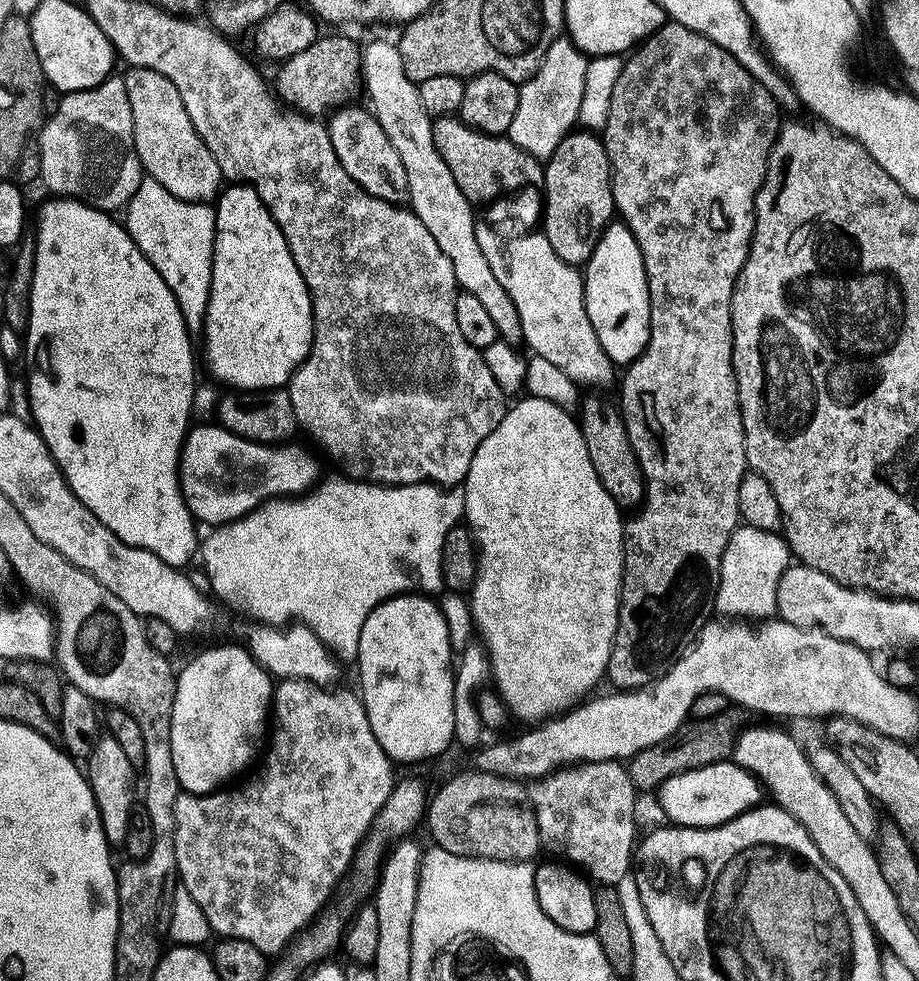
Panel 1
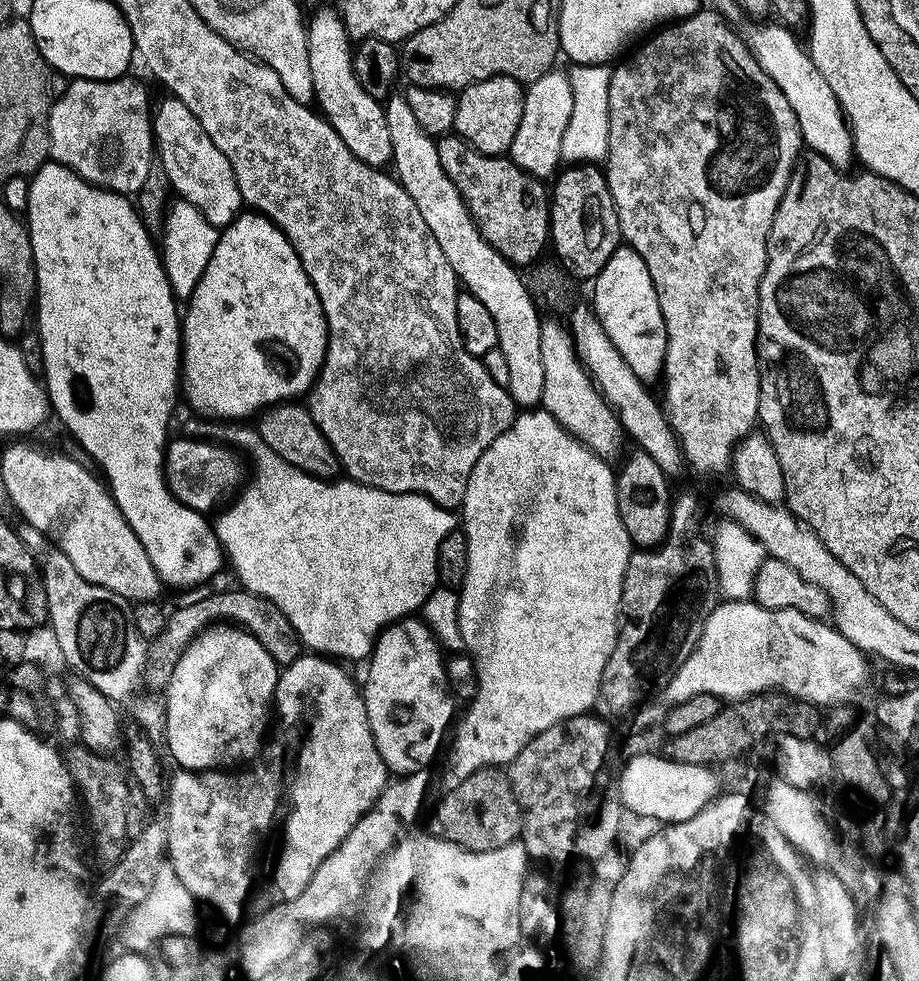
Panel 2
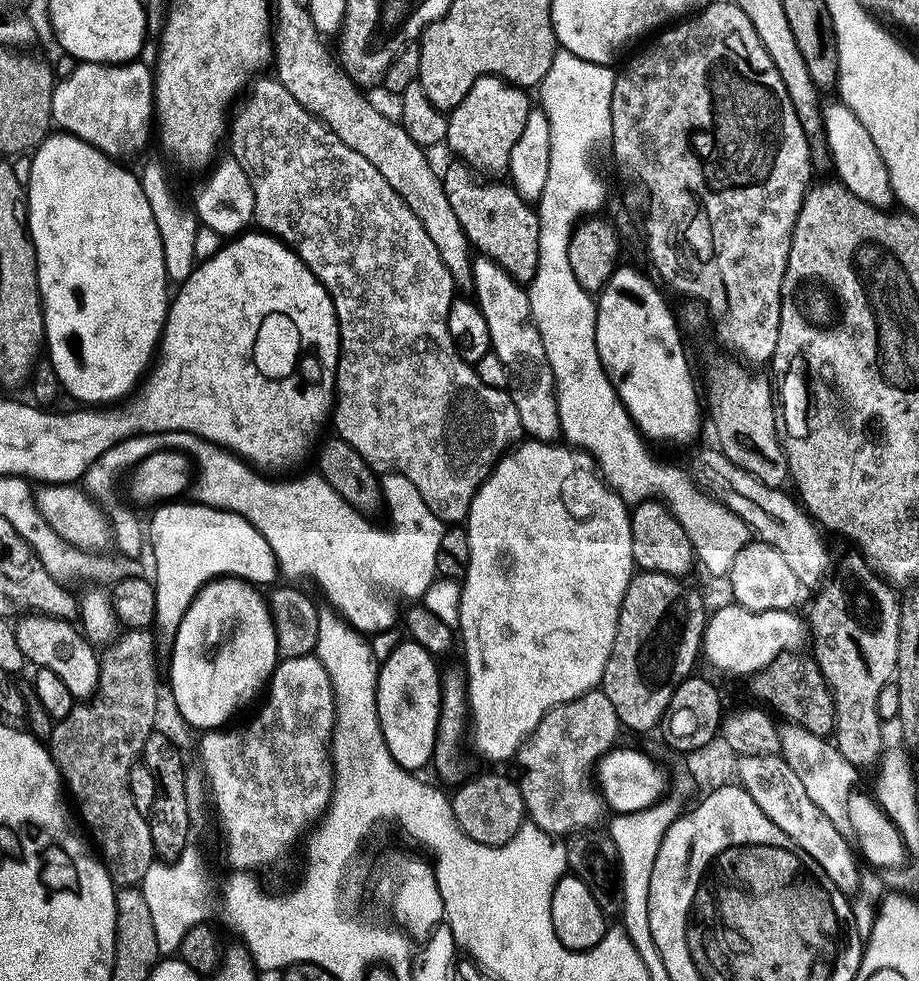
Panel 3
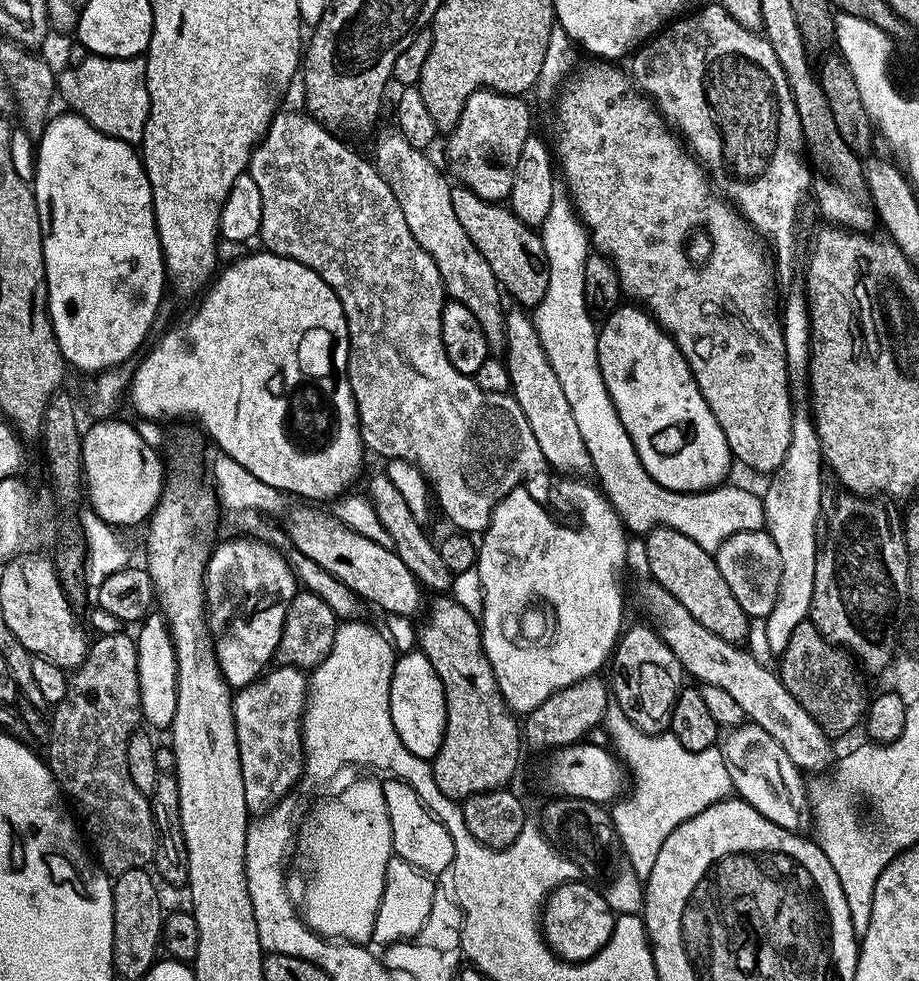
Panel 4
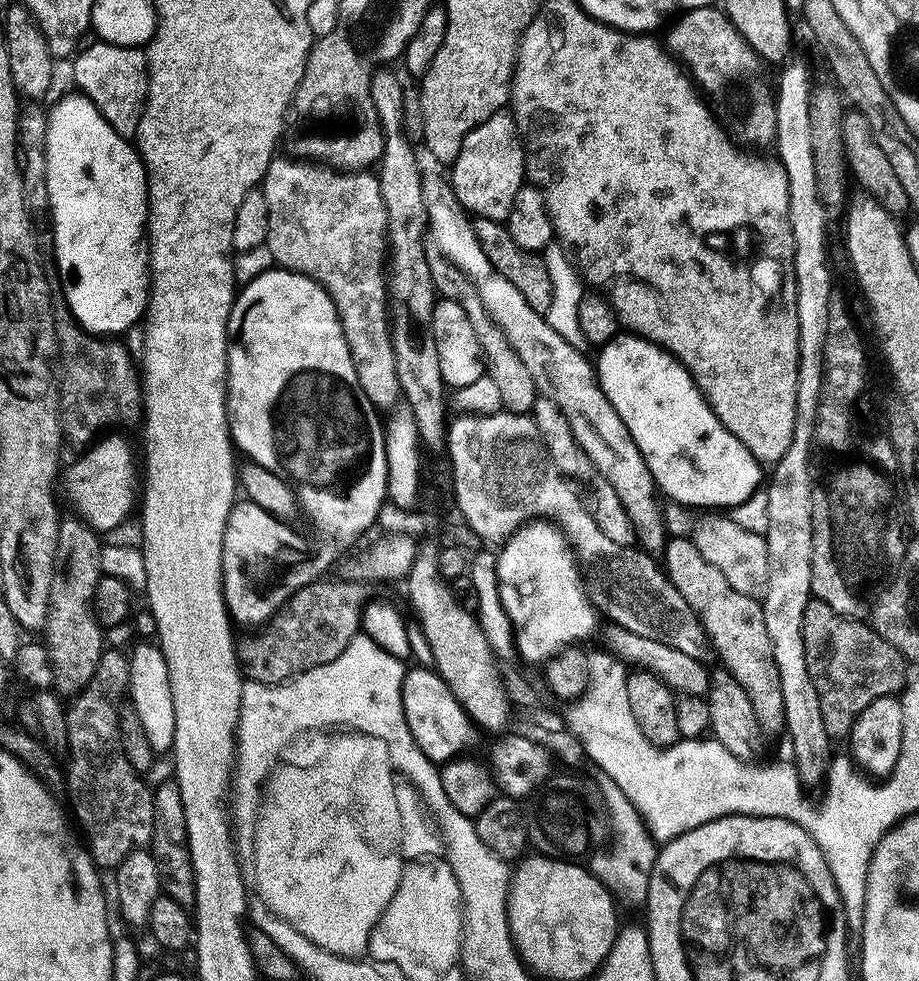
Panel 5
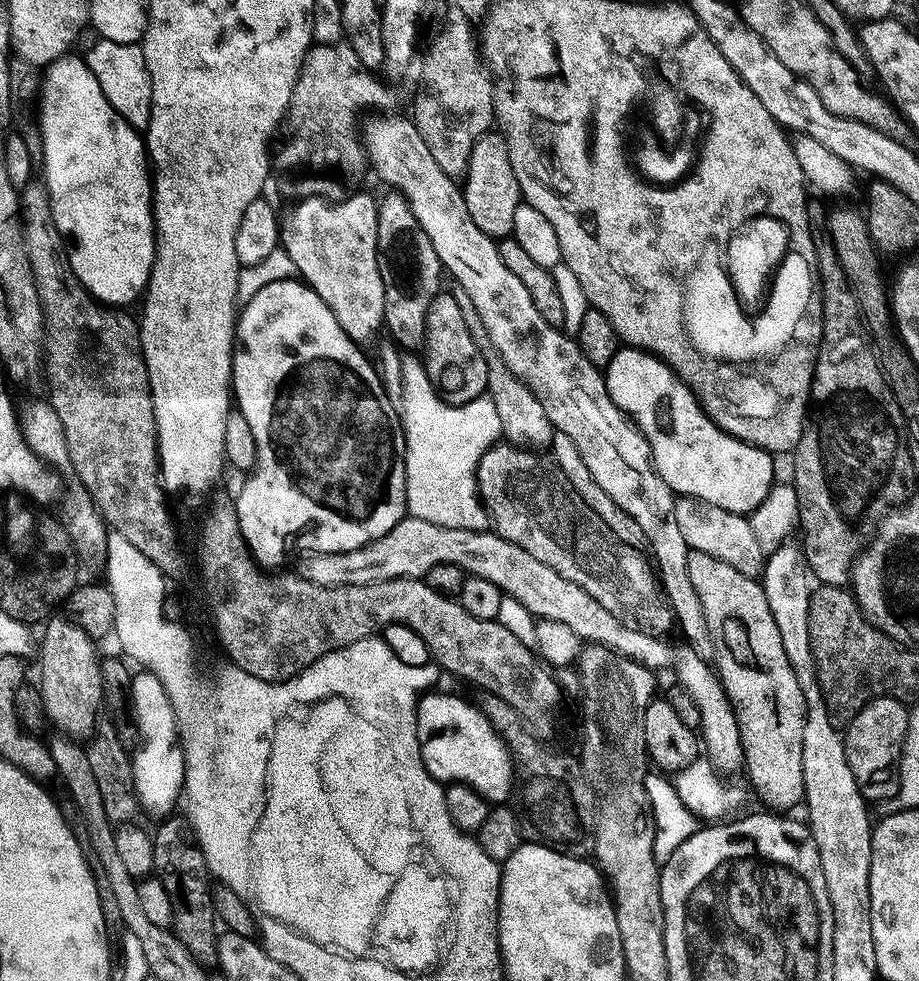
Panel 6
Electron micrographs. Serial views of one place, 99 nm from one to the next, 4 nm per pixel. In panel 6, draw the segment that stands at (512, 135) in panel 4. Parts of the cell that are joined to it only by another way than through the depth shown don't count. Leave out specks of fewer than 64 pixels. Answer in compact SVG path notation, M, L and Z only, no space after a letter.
M499 131L487 132L474 146L468 175L462 181L462 191L466 210L470 210L470 218L474 218L474 226L478 226L482 234L497 242L513 235L514 217L522 197L514 166L510 166L508 142Z

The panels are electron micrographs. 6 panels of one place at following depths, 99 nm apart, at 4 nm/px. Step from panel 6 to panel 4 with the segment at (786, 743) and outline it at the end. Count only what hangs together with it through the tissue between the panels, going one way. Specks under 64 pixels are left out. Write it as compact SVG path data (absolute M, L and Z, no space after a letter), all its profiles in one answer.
M653 528L645 540L648 541L644 544L644 556L652 571L651 579L674 594L674 598L678 598L678 602L682 602L682 606L686 606L686 610L690 610L690 614L706 626L706 630L718 634L718 638L727 644L743 645L748 636L750 618L746 610L738 606L734 590L726 586L726 578L722 578L722 570L718 570L715 555L702 550L698 542L690 542L686 534L678 534L669 528Z

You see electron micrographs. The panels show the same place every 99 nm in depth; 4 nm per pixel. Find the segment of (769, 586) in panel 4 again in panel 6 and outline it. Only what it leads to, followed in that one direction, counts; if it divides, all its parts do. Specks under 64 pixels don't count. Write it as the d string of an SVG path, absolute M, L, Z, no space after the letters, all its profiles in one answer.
M691 498L677 499L676 517L678 526L682 529L682 538L686 538L691 551L710 554L710 558L718 558L718 562L734 566L734 570L746 574L752 580L760 580L763 577L766 553L762 546L758 546L758 538L754 538L751 519L707 504L704 500Z

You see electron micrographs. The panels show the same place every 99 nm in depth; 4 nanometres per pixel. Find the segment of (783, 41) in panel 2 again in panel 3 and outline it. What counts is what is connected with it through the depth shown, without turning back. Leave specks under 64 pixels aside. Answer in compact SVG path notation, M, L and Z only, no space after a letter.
M835 102L823 109L822 112L822 136L828 139L828 152L832 155L832 164L836 167L839 183L850 190L862 202L866 202L875 208L891 209L894 204L892 183L890 174L886 170L886 162L882 162L882 156L878 146L874 146L874 138L870 138L870 130L858 122L858 118L844 105L843 102Z

